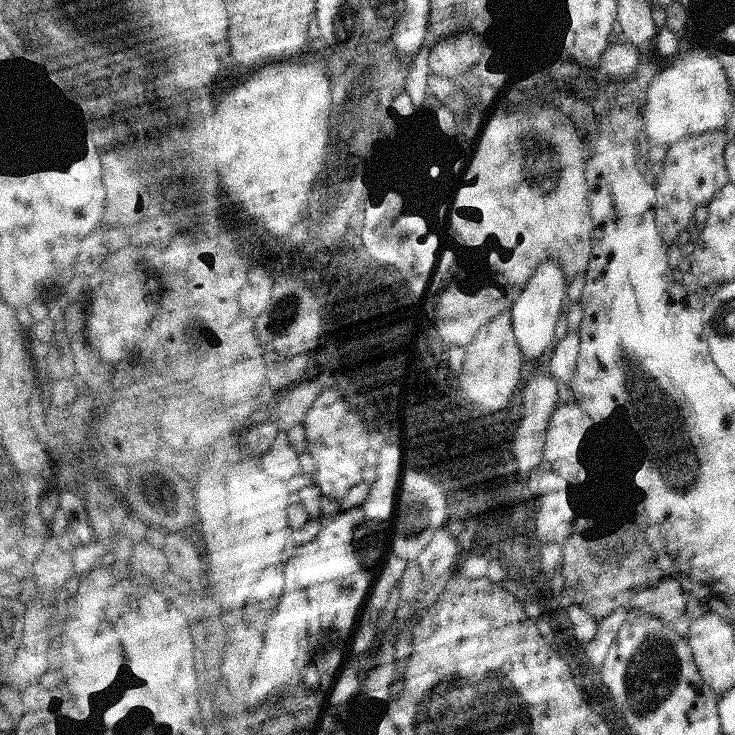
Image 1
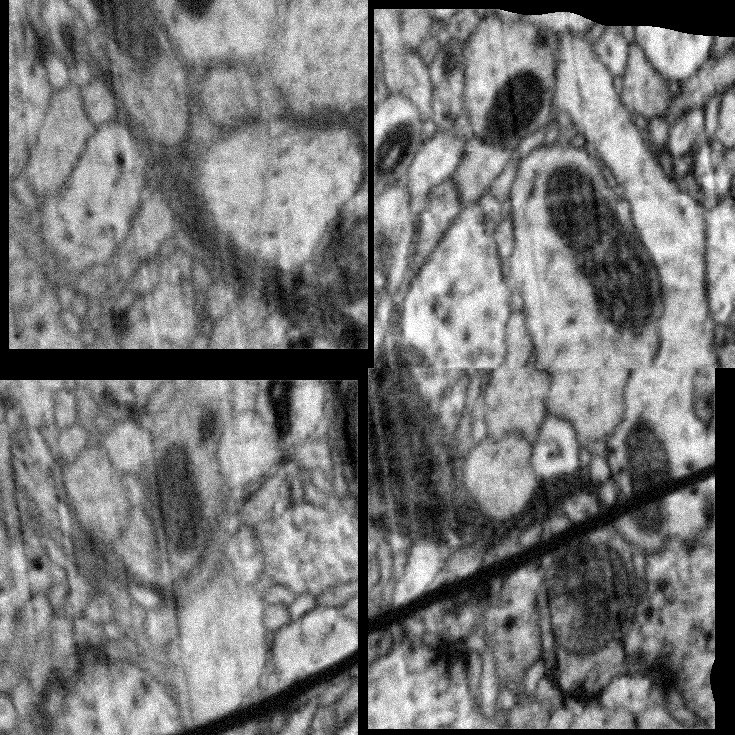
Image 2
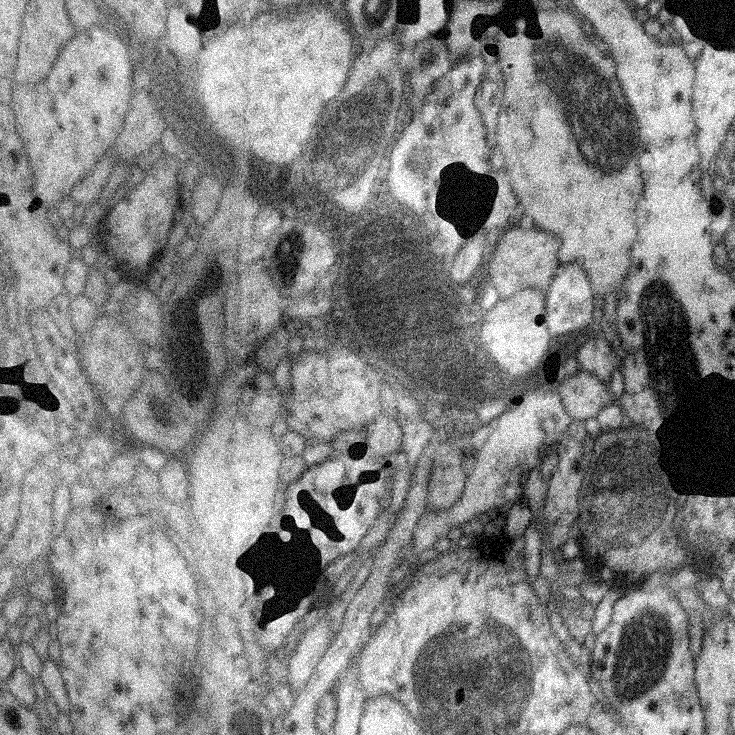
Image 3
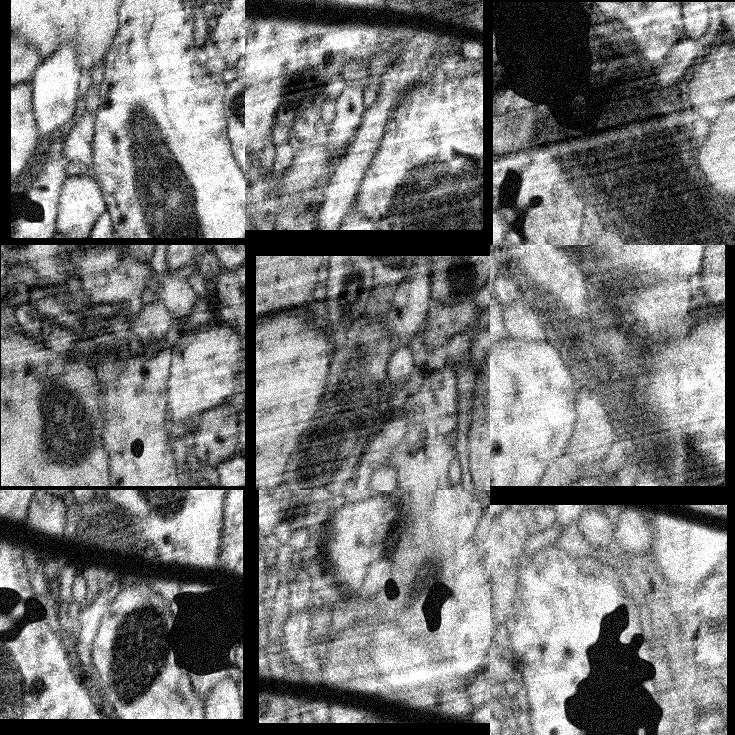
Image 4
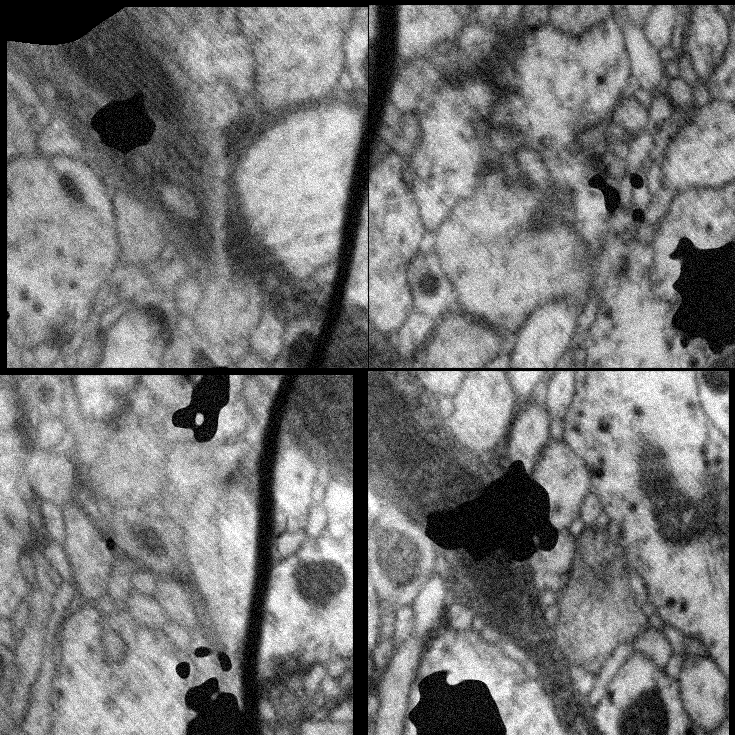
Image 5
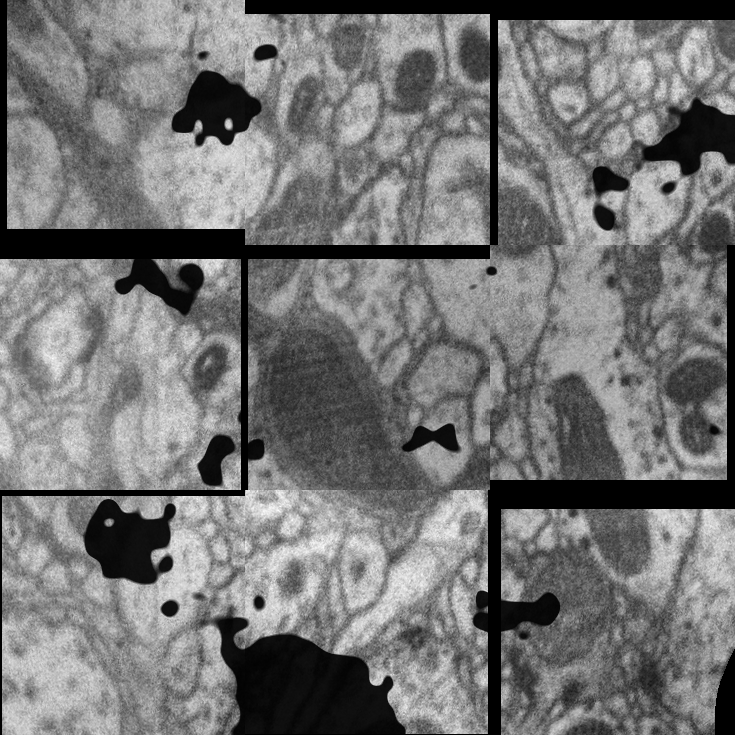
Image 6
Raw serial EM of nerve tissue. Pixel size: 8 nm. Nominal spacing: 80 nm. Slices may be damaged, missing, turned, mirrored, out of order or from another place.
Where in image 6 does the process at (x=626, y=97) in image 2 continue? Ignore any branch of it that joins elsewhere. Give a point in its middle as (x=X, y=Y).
(x=560, y=60)

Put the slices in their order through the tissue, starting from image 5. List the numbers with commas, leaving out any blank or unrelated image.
5, 1, 4, 6, 3, 2

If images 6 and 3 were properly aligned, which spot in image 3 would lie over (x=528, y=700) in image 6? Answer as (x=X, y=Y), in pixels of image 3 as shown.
(x=592, y=579)

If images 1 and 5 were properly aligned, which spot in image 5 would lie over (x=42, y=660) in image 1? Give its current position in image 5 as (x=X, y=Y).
(x=26, y=707)

